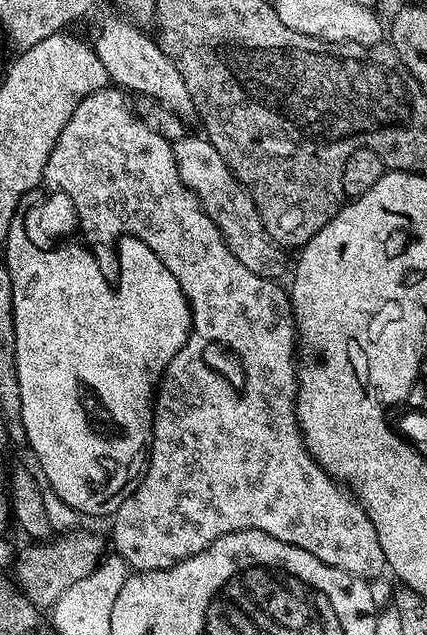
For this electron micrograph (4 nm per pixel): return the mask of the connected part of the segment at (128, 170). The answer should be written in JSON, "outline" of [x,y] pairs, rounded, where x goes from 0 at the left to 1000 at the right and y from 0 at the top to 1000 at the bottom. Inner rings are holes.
{"outline":[[[267,134],[237,137],[225,146],[197,153],[187,165],[178,165],[178,178],[159,184],[159,197],[150,197],[98,274],[105,293],[112,291],[119,302],[155,304],[166,312],[180,339],[180,356],[206,375],[265,384],[288,370],[307,370],[337,380],[337,386],[347,386],[347,392],[356,392],[356,398],[365,398],[365,405],[375,405],[375,411],[393,417],[393,430],[403,430],[403,436],[422,443],[422,455],[445,476],[450,498],[445,529],[422,550],[422,556],[412,556],[412,562],[403,562],[403,569],[391,575],[358,633],[361,669],[347,696],[347,728],[330,743],[323,767],[283,792],[262,813],[269,861],[265,866],[295,887],[297,894],[316,901],[372,899],[487,865],[487,858],[496,858],[496,852],[506,852],[520,843],[555,836],[607,836],[628,839],[628,846],[646,846],[646,852],[674,852],[731,871],[731,877],[749,877],[759,890],[778,890],[787,896],[806,896],[806,902],[824,902],[845,912],[876,915],[892,899],[906,898],[899,865],[890,865],[890,846],[881,846],[881,833],[845,792],[803,762],[775,754],[768,743],[726,718],[698,674],[698,658],[689,649],[689,633],[698,624],[698,584],[693,576],[689,578],[693,510],[677,463],[663,454],[658,458],[644,441],[609,436],[590,430],[590,424],[553,411],[543,392],[534,392],[496,342],[487,342],[464,312],[422,285],[422,276],[412,272],[412,250],[400,220],[375,216],[375,209],[356,209],[356,203],[347,203],[347,197],[314,176],[307,157],[295,154],[300,154],[297,145]]]}

